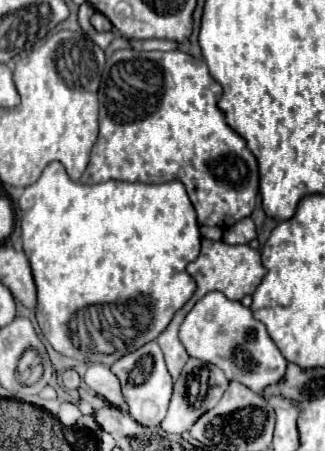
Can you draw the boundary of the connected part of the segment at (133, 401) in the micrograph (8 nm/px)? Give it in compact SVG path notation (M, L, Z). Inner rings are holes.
M152 340L152 342L144 344L142 348L122 356L120 360L116 360L112 364L112 372L120 380L124 398L128 402L128 414L144 426L158 426L160 420L164 420L164 416L166 416L166 408L168 408L170 396L172 396L172 376L164 364L158 342Z

